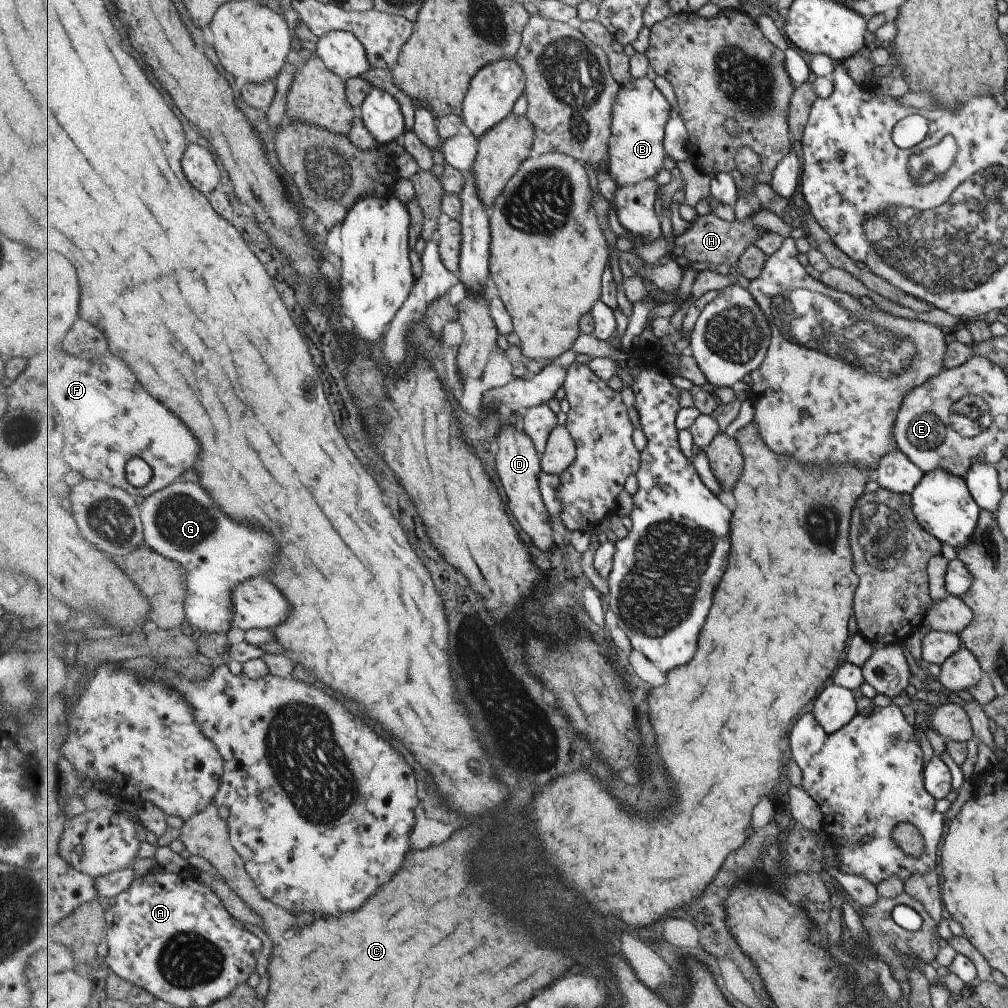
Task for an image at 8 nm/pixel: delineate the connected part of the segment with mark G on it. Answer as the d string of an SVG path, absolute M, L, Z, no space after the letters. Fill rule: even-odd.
M193 482L172 483L168 488L147 497L140 504L140 514L144 524L144 542L161 556L181 564L187 570L187 598L185 598L185 618L191 626L200 632L221 633L221 630L232 627L235 602L233 592L245 580L267 574L273 568L277 544L265 532L253 530L247 524L239 524L229 518L217 502L209 496L205 488Z

